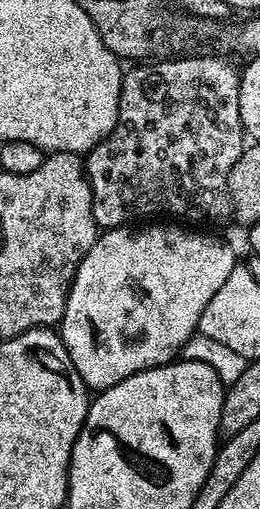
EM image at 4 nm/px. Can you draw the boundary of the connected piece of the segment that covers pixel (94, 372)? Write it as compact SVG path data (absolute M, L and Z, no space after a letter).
M163 221L136 227L131 225L108 227L96 238L89 253L85 253L85 257L79 262L78 269L75 270L75 279L71 283L71 292L67 298L61 324L61 330L63 330L61 343L65 348L66 358L67 355L71 358L71 363L75 366L72 367L74 374L79 376L84 388L98 393L125 381L125 377L133 377L145 369L153 369L172 362L182 352L184 345L198 332L201 313L205 313L205 305L209 305L213 293L217 293L217 289L221 289L221 285L225 285L225 281L229 281L229 273L233 273L233 269L237 266L235 251L225 240L218 239L215 235L202 235L199 231L202 230L188 229L183 225L168 225Z

